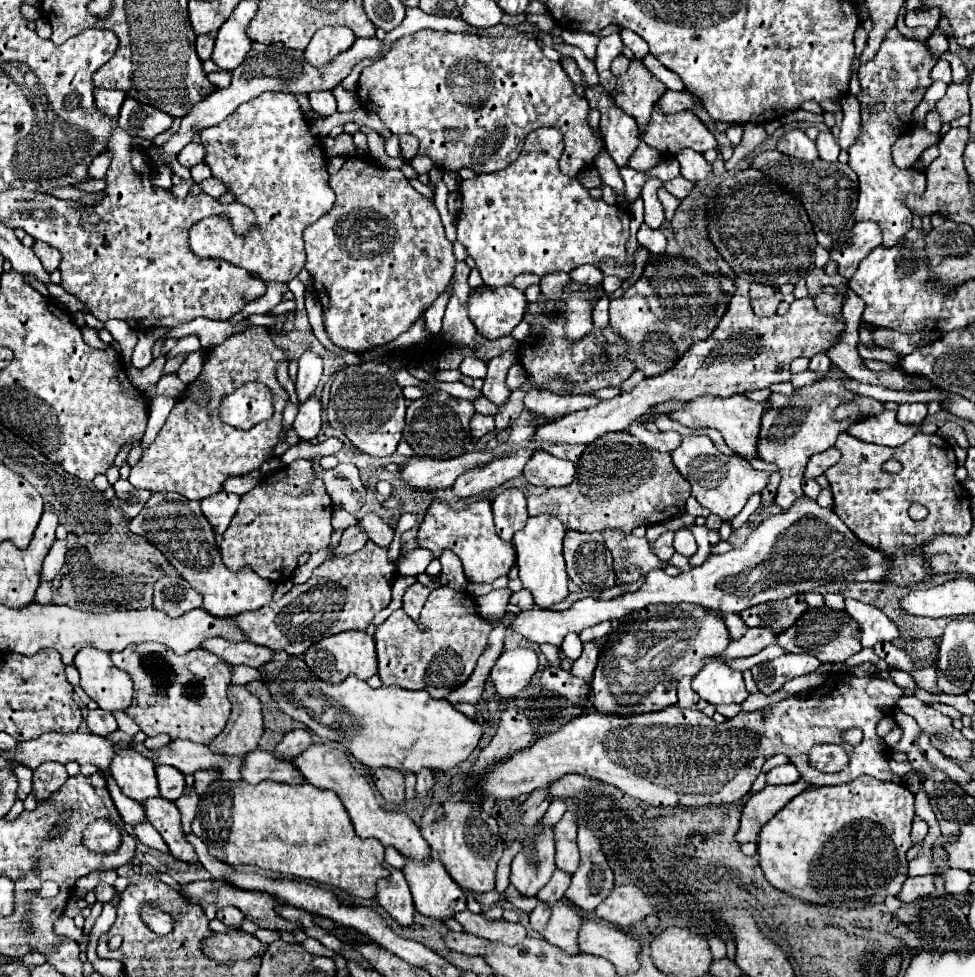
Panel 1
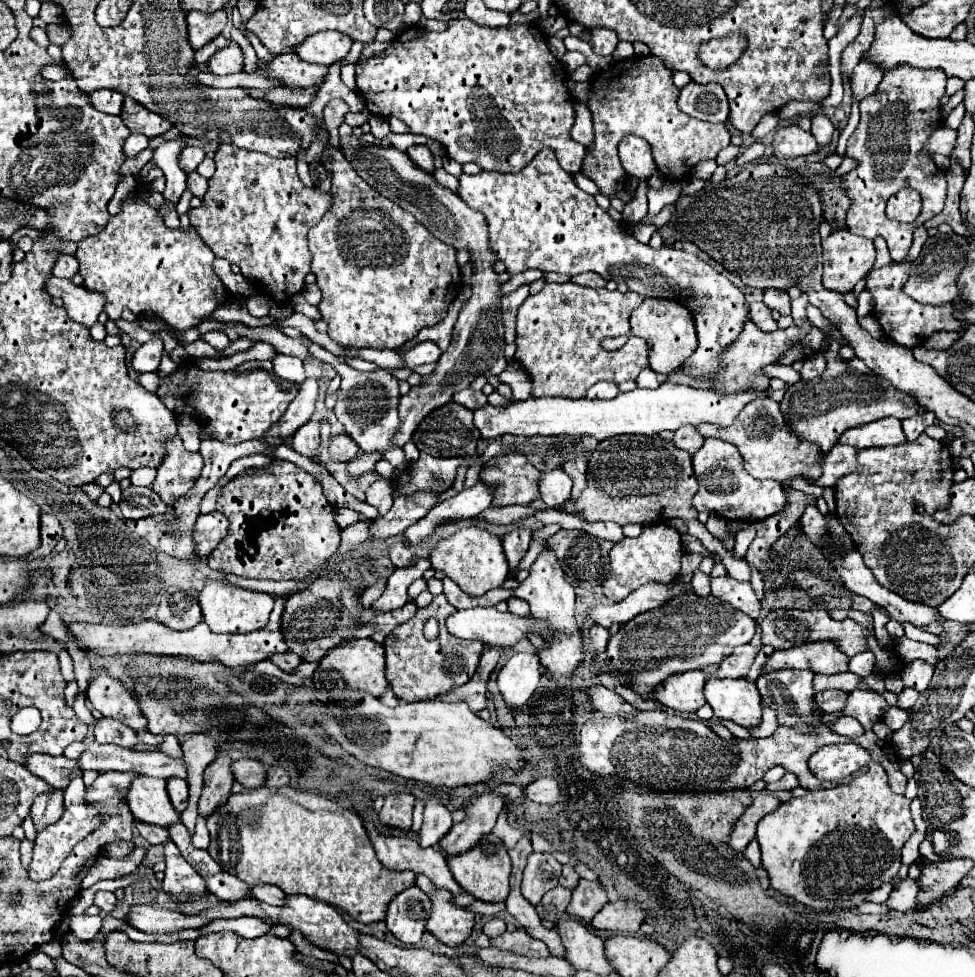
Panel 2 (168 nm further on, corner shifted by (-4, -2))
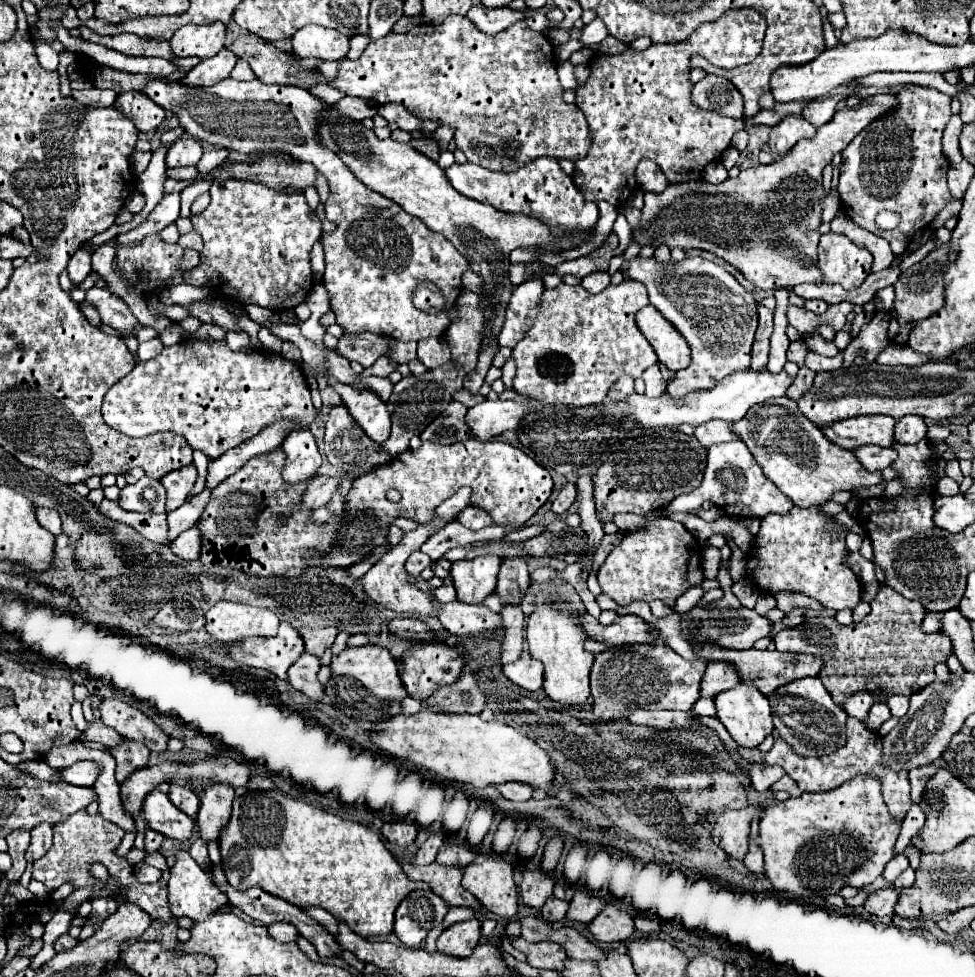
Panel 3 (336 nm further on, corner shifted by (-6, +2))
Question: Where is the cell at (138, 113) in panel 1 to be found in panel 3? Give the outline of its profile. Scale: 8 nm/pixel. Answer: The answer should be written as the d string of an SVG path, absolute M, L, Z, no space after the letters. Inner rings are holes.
M128 91L120 93L112 105L122 115L130 117L130 121L136 125L138 131L150 131L158 129L164 121L164 109L150 101L142 91Z

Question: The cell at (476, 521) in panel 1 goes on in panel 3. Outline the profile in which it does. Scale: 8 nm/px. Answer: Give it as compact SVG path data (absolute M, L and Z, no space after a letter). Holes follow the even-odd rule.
M494 555L452 563L450 573L456 587L456 599L462 603L480 605L496 589L500 563L502 561Z

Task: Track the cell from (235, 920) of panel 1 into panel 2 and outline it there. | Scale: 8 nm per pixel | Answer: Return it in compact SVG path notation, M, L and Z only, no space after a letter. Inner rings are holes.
M236 917L236 919L216 919L210 925L202 927L200 931L202 935L208 935L212 931L232 931L232 933L238 933L240 937L254 939L254 937L266 935L268 929L270 925L264 921L258 921L256 917Z

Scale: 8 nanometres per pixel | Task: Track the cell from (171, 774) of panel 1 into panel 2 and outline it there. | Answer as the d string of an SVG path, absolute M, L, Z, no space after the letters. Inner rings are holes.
M170 777L168 779L168 795L170 795L170 801L172 801L174 809L178 813L182 813L186 809L186 801L188 801L188 783L186 783L186 779Z

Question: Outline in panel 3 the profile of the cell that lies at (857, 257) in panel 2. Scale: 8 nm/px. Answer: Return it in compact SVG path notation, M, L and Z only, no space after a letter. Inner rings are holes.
M826 233L818 243L816 265L824 283L840 283L844 289L856 289L870 275L872 255L844 235Z

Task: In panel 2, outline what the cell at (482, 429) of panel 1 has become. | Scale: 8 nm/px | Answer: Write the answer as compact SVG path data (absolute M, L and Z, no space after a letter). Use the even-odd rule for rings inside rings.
M664 381L658 389L634 389L630 393L620 393L610 401L590 401L590 399L562 399L562 397L532 397L526 401L514 401L508 407L484 405L474 411L474 425L484 439L494 439L498 435L592 435L598 441L614 435L658 435L664 429L676 431L682 425L716 423L732 425L740 409L756 399L768 397L768 391L744 391L736 395L718 395L714 391L702 391L688 385L676 385Z

